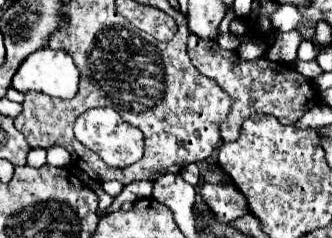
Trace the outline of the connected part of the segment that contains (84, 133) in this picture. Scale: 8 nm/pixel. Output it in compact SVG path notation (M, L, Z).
M96 107L82 113L76 119L76 135L80 135L80 143L104 157L104 161L112 167L128 167L142 157L142 133L140 129L128 125L112 107Z

